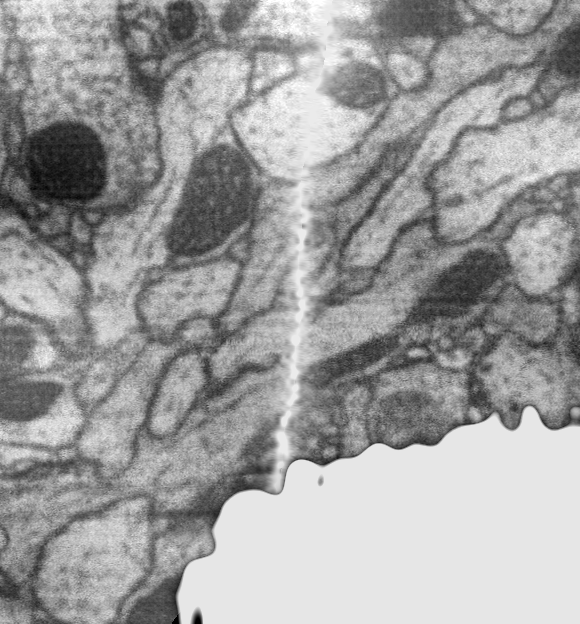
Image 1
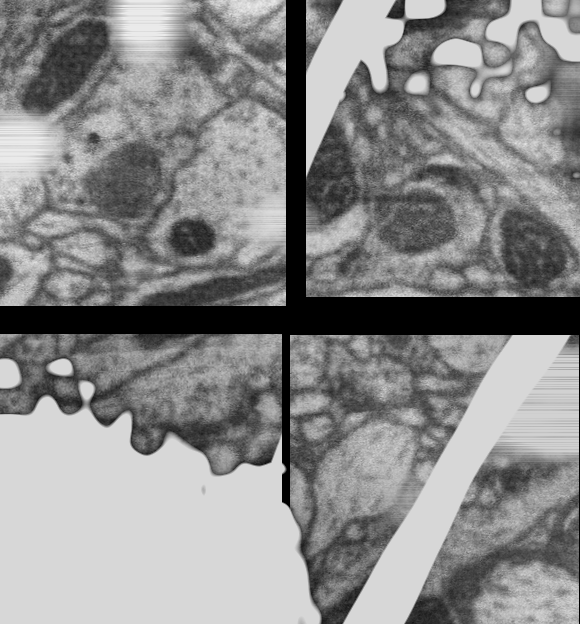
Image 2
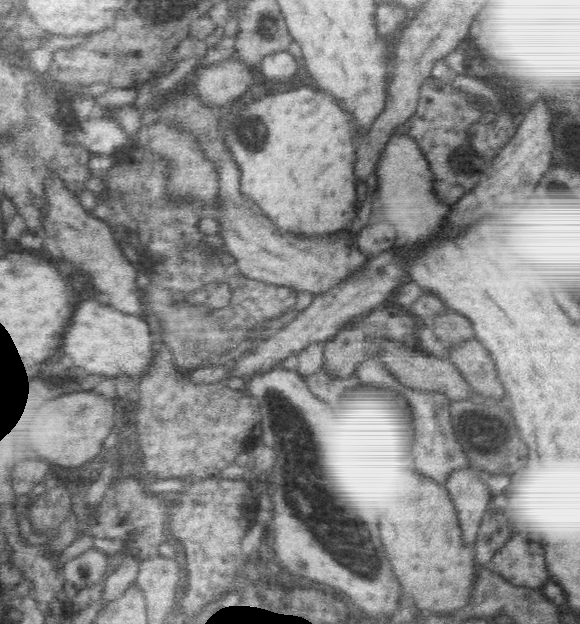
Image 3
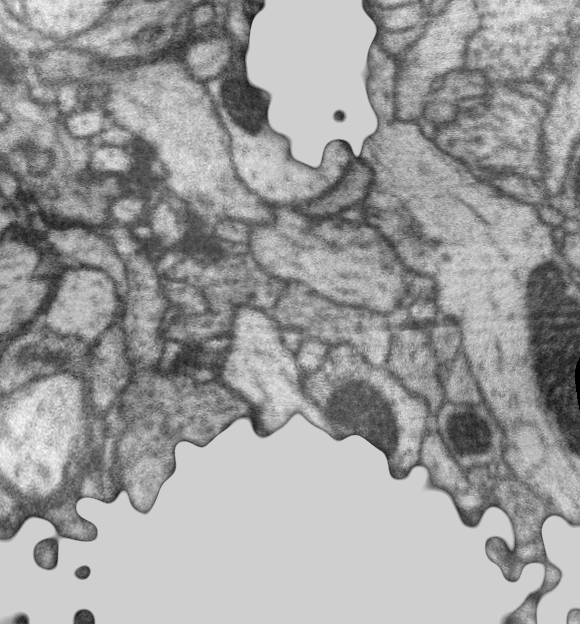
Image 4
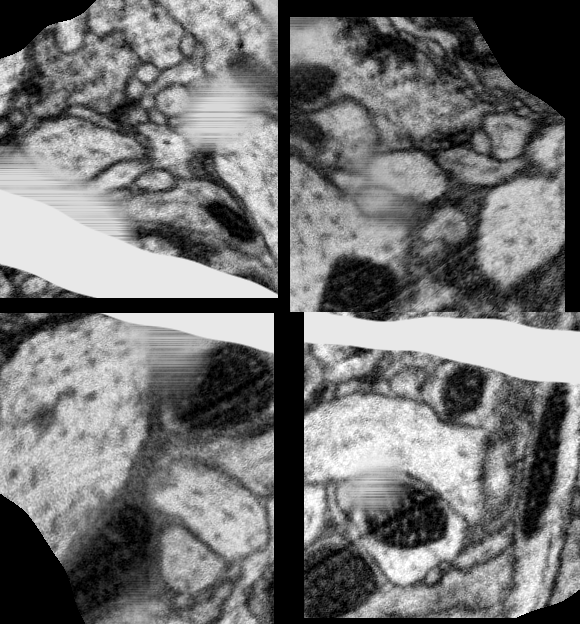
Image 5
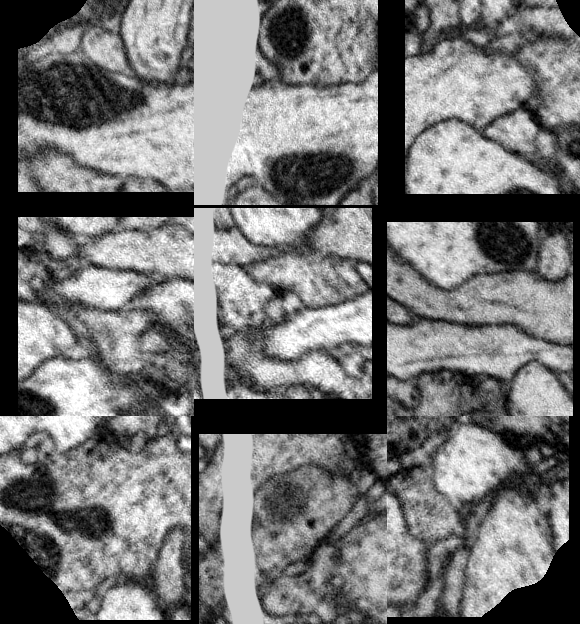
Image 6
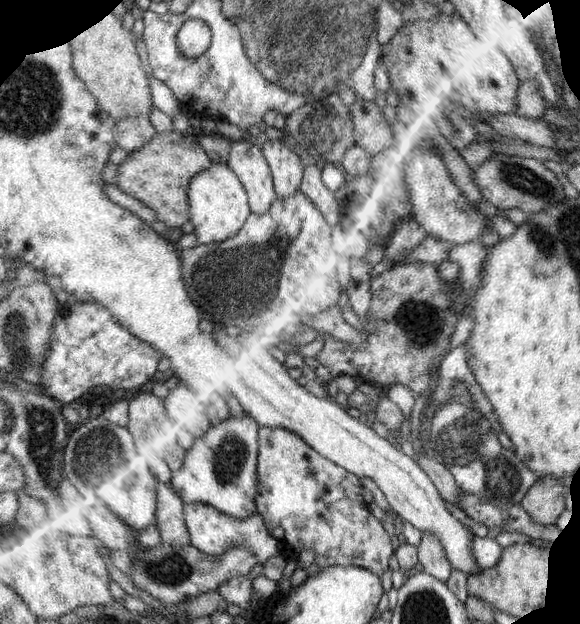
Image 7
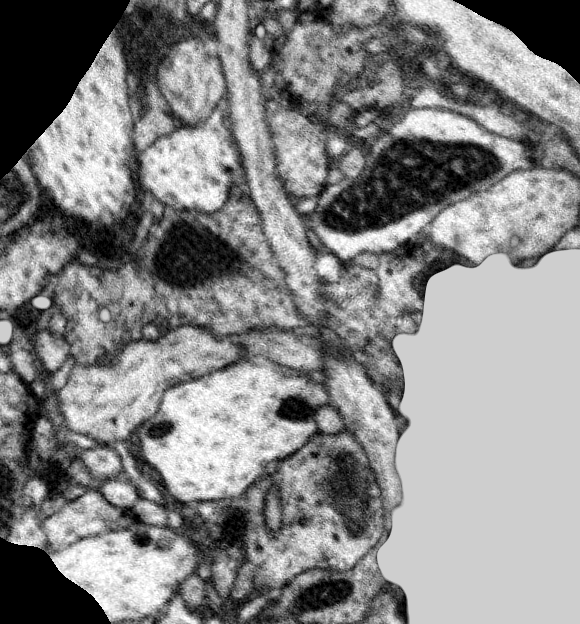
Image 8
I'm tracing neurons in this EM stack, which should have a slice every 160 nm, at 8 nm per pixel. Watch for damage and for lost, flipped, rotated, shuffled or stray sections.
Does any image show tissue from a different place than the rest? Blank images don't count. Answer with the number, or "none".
7

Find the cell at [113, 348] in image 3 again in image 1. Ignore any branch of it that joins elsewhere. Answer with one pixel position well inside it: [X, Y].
[540, 249]

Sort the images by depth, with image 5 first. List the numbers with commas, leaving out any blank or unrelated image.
5, 2, 8, 3, 4, 6, 1

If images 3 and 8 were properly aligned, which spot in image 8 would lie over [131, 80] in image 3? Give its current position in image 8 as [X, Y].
[25, 408]

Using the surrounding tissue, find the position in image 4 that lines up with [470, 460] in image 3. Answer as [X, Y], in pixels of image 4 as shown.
[454, 462]

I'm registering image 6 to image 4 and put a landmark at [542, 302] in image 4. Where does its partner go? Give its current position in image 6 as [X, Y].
[119, 103]

